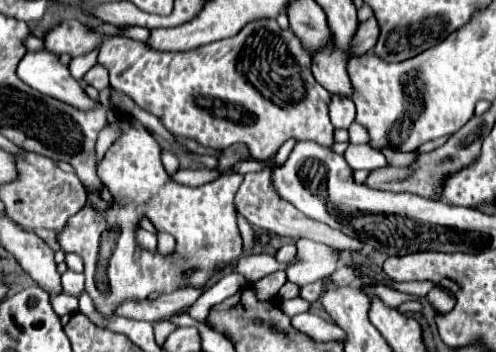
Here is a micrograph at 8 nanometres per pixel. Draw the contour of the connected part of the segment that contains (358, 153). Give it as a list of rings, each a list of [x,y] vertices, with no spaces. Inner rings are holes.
[[[349,142],[347,150],[345,150],[345,160],[349,162],[349,166],[351,166],[353,170],[357,170],[357,168],[375,170],[375,168],[385,166],[385,156],[383,156],[383,152],[371,148],[369,144],[357,146],[357,144],[351,144],[351,142]]]

